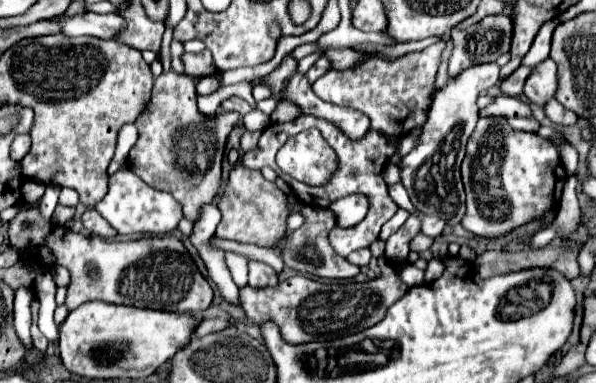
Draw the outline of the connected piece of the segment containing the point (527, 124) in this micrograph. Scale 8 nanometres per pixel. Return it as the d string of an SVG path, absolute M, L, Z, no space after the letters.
M512 117L508 119L508 123L514 127L514 129L522 129L522 131L538 131L540 123L536 119L518 119L518 117Z

